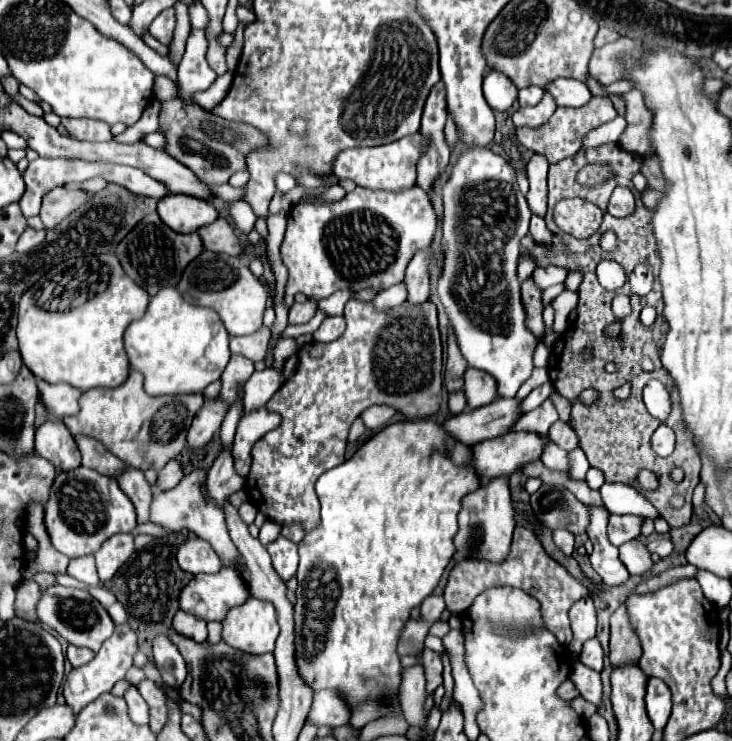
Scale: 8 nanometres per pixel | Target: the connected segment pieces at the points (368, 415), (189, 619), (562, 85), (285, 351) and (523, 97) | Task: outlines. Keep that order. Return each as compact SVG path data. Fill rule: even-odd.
M371 406L361 414L365 428L373 432L385 428L393 416L395 416L395 410L389 406Z
M183 610L177 612L177 616L173 618L173 630L181 636L187 636L191 640L197 640L197 642L205 642L207 640L207 626L205 626L205 620L201 618L195 618L193 614L187 614Z
M573 78L555 80L553 84L549 84L547 92L551 92L555 96L557 106L571 106L571 108L583 106L591 98L589 88L581 80L573 80Z
M281 338L275 346L275 368L281 368L283 362L297 352L295 338Z
M527 86L523 90L519 90L519 106L535 106L539 104L539 100L543 98L543 90L539 90L537 86Z

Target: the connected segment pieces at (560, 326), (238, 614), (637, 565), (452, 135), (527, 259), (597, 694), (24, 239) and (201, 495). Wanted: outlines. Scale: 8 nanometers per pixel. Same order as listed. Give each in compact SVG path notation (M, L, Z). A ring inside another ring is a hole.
M565 290L563 294L559 294L555 300L553 300L553 308L555 308L555 332L561 334L567 326L567 318L571 314L571 310L575 310L577 306L577 292L573 290Z
M253 596L245 604L231 608L221 626L223 642L249 654L273 652L275 640L279 636L273 604Z
M629 540L629 542L621 544L619 552L621 552L621 562L627 566L629 574L643 576L645 572L649 572L653 568L651 554L649 554L647 546L639 540Z
M447 111L447 114L448 116L444 128L444 134L448 146L452 149L454 144L459 140L459 132L457 132L457 126L455 122L453 122L449 111Z
M525 252L525 256L519 258L519 280L523 282L529 274L533 274L533 270L537 268L537 262L533 258L531 252Z
M577 662L573 668L571 668L571 674L569 674L569 680L575 684L575 688L579 690L579 694L593 702L595 706L601 704L601 678L597 672L593 672L591 668L583 666L581 662Z
M27 228L23 234L21 234L21 238L19 238L19 242L17 242L17 252L29 252L31 248L35 248L37 244L41 244L45 240L45 230L33 230L33 228Z
M195 468L173 490L157 492L153 496L153 504L151 504L151 522L163 524L173 532L179 532L179 530L193 532L195 536L199 536L199 538L203 538L211 544L211 548L223 560L223 566L235 568L243 562L241 554L237 552L235 544L229 540L223 510L213 500L209 500L207 492L205 492L205 480L207 480L207 470L205 468Z

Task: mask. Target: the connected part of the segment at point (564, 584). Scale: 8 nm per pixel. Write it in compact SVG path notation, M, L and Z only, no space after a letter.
M517 526L513 533L511 552L501 564L489 564L489 562L477 562L477 560L465 560L457 564L447 580L445 586L445 604L451 610L451 614L461 614L469 604L473 604L475 596L479 596L483 590L493 586L515 586L523 592L535 596L541 604L541 620L549 632L555 634L555 638L561 645L567 646L572 638L571 626L567 612L581 596L587 596L585 586L581 586L565 568L561 568L553 558L549 558L547 552L543 552L541 542L535 538L535 534L529 528Z

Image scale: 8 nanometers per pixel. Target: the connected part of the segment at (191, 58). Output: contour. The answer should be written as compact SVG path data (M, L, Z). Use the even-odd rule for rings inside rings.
M191 30L187 38L187 52L177 68L177 88L179 98L185 104L193 104L193 96L197 92L207 90L217 74L209 68L205 60L207 52L207 36L205 30Z

